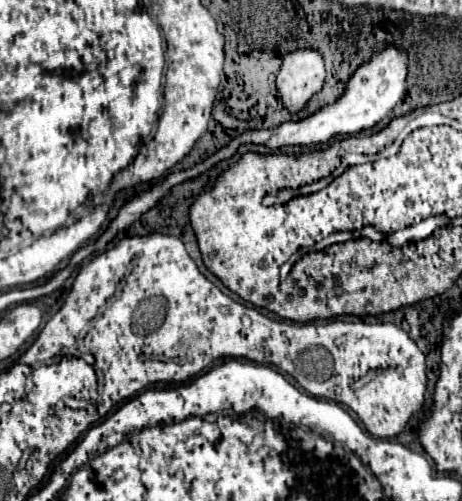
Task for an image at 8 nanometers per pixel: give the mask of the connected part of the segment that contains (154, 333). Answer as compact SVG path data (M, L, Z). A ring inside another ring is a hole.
M147 233L147 235L125 237L125 239L119 241L119 245L115 245L113 249L105 251L103 255L95 255L89 263L85 263L85 265L79 269L79 273L77 273L77 277L75 277L75 281L73 281L73 285L71 285L71 289L69 289L69 293L67 293L67 297L65 297L61 309L57 311L57 315L55 315L51 321L47 321L47 325L43 327L43 331L39 333L39 337L33 341L33 345L23 353L23 357L27 355L27 357L33 357L33 361L35 361L35 355L49 355L49 341L57 341L57 355L61 355L65 347L75 345L77 335L81 333L81 329L85 327L85 323L89 323L91 319L95 319L97 313L101 313L99 317L101 317L101 323L105 325L105 329L103 329L105 333L103 333L101 329L97 329L97 335L101 335L101 341L99 341L99 337L97 337L97 341L95 341L97 349L93 349L93 355L95 355L95 359L97 359L97 367L101 367L101 371L109 375L109 379L105 379L105 391L103 391L103 399L101 399L99 409L101 409L101 407L103 407L103 409L113 409L119 401L123 403L123 401L131 399L133 395L137 395L139 391L151 387L153 383L185 383L185 381L193 379L195 375L203 373L207 367L211 367L213 361L223 359L223 357L243 357L243 359L249 359L249 361L255 361L255 363L267 363L267 359L269 359L269 355L271 355L271 365L275 365L275 367L281 369L283 373L289 373L289 375L291 375L291 377L293 377L293 379L295 379L307 393L311 393L313 397L331 399L331 401L335 401L335 403L341 403L341 405L351 407L351 409L359 415L359 419L365 423L367 431L369 431L371 435L375 435L375 437L395 437L395 435L399 435L399 433L407 427L407 423L409 423L413 417L419 417L419 415L423 415L423 411L425 411L425 393L427 393L427 383L429 383L429 381L427 381L425 355L423 355L423 351L417 347L417 343L415 343L403 329L395 327L393 323L377 323L377 325L369 325L369 323L345 323L345 321L301 323L301 325L299 325L299 323L289 323L289 321L271 319L271 317L267 317L267 315L261 315L257 309L253 309L253 307L243 307L241 303L233 301L233 299L231 299L229 295L225 295L219 287L215 287L203 273L199 273L197 265L193 263L193 259L189 257L189 253L185 251L183 241L181 241L179 237L173 237L173 235Z

